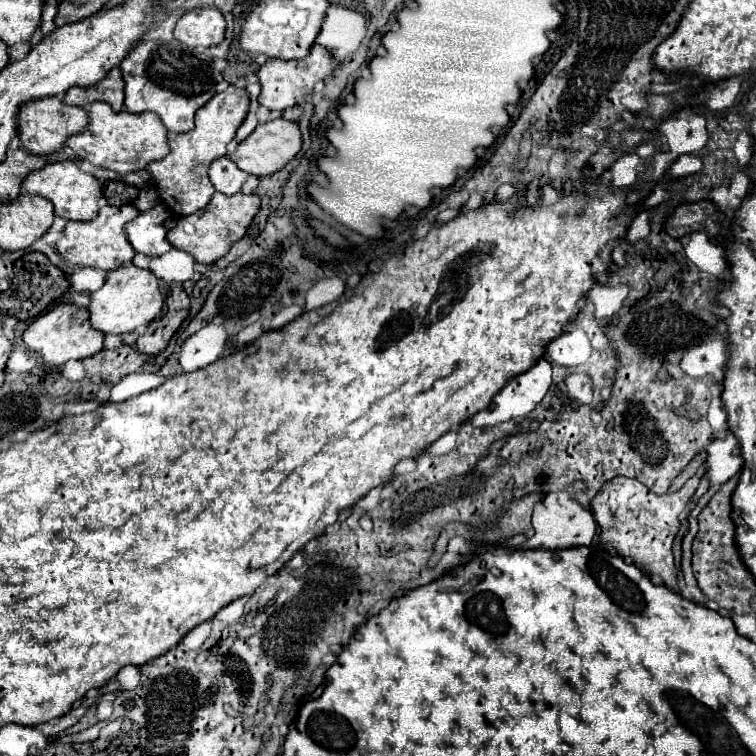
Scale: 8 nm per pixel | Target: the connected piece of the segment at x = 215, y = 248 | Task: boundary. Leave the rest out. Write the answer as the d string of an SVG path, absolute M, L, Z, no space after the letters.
M214 193L210 203L188 217L182 217L174 229L168 231L168 241L172 241L172 245L176 249L186 251L188 255L194 257L196 263L204 263L204 265L212 265L216 259L224 257L230 249L230 245L234 241L238 241L240 237L244 237L248 225L252 223L256 211L260 207L260 197L256 195L244 195L244 193L236 193L236 195L224 195L224 193Z

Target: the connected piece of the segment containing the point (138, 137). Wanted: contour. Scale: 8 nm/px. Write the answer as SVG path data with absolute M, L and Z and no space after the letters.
M92 103L88 107L88 125L84 131L68 137L66 145L80 159L88 159L92 165L116 171L120 175L146 169L150 161L162 159L168 155L168 131L162 125L160 117L154 113L128 113L128 111L112 111L108 103Z

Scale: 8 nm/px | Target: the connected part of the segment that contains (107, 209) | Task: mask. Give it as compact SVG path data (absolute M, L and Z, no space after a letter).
M104 205L100 207L100 213L92 221L68 221L66 227L62 229L62 239L58 239L56 249L62 255L62 259L74 263L74 265L86 265L86 267L96 267L104 271L112 271L116 267L132 263L134 251L130 249L130 243L124 233L124 225L132 221L138 215L138 209L134 205Z

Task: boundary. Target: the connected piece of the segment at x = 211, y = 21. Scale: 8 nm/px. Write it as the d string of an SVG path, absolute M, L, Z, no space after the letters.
M194 7L178 19L174 37L186 47L214 47L224 39L224 29L226 21L216 7Z

